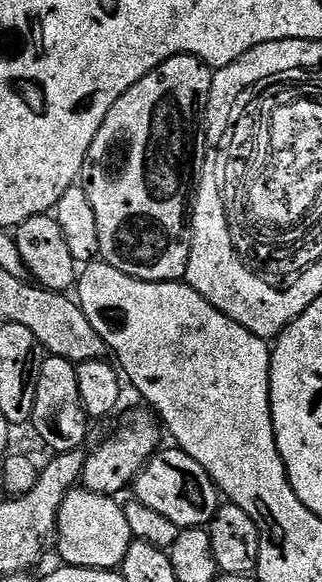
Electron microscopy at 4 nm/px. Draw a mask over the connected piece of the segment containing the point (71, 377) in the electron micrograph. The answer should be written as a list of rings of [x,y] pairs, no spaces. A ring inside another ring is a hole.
[[[47,354],[38,364],[36,405],[32,428],[51,447],[51,452],[76,451],[86,439],[88,416],[80,401],[80,384],[76,382],[77,366],[64,357]]]

